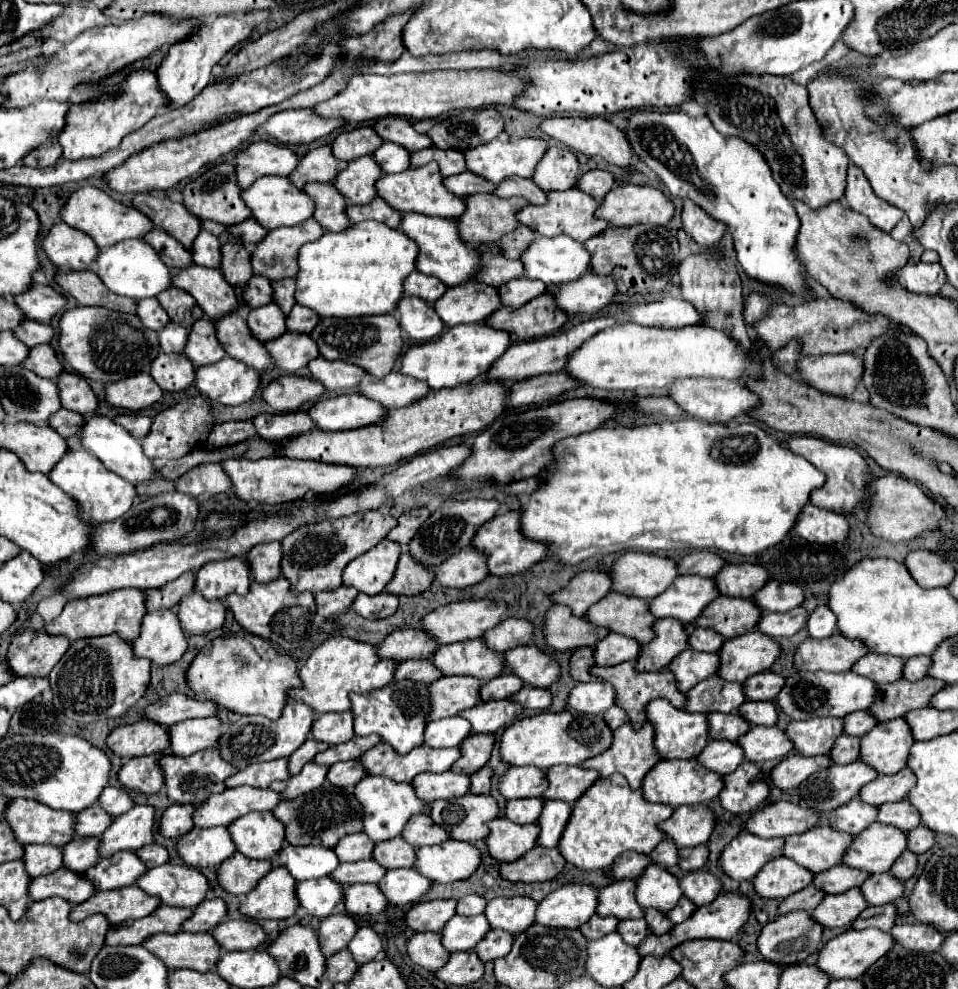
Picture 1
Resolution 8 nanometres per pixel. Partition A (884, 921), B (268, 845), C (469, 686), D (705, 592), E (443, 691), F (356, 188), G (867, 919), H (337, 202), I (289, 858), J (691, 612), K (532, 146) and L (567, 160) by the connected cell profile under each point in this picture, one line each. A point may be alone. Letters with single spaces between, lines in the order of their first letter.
A G
B
C E
D J
F
H
I
K
L

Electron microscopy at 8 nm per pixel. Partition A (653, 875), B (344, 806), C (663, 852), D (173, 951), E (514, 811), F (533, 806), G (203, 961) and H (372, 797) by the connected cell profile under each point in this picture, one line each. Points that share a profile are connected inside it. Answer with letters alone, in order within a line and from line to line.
A
B
C
D G
E F
H

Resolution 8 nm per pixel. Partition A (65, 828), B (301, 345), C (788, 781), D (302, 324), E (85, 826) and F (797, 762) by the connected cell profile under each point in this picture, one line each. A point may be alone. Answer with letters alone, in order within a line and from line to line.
A
B
C F
D
E

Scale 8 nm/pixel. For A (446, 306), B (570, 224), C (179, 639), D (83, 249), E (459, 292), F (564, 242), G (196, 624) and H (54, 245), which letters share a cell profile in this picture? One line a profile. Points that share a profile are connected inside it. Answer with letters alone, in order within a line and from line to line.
A E
B
C
D H
F
G

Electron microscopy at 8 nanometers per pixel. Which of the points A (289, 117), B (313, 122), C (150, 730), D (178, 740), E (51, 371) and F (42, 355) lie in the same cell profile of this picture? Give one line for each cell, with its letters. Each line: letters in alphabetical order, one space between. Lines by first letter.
A B
C
D
E F

